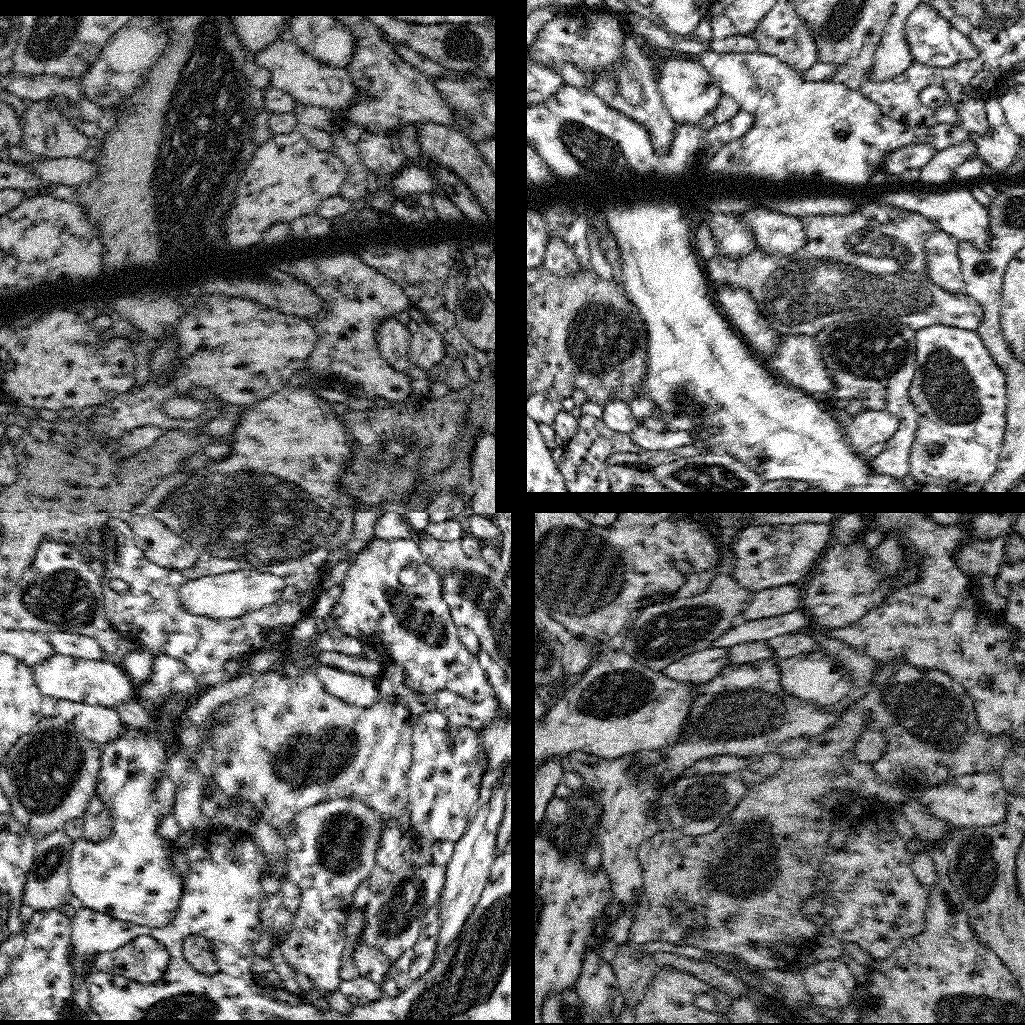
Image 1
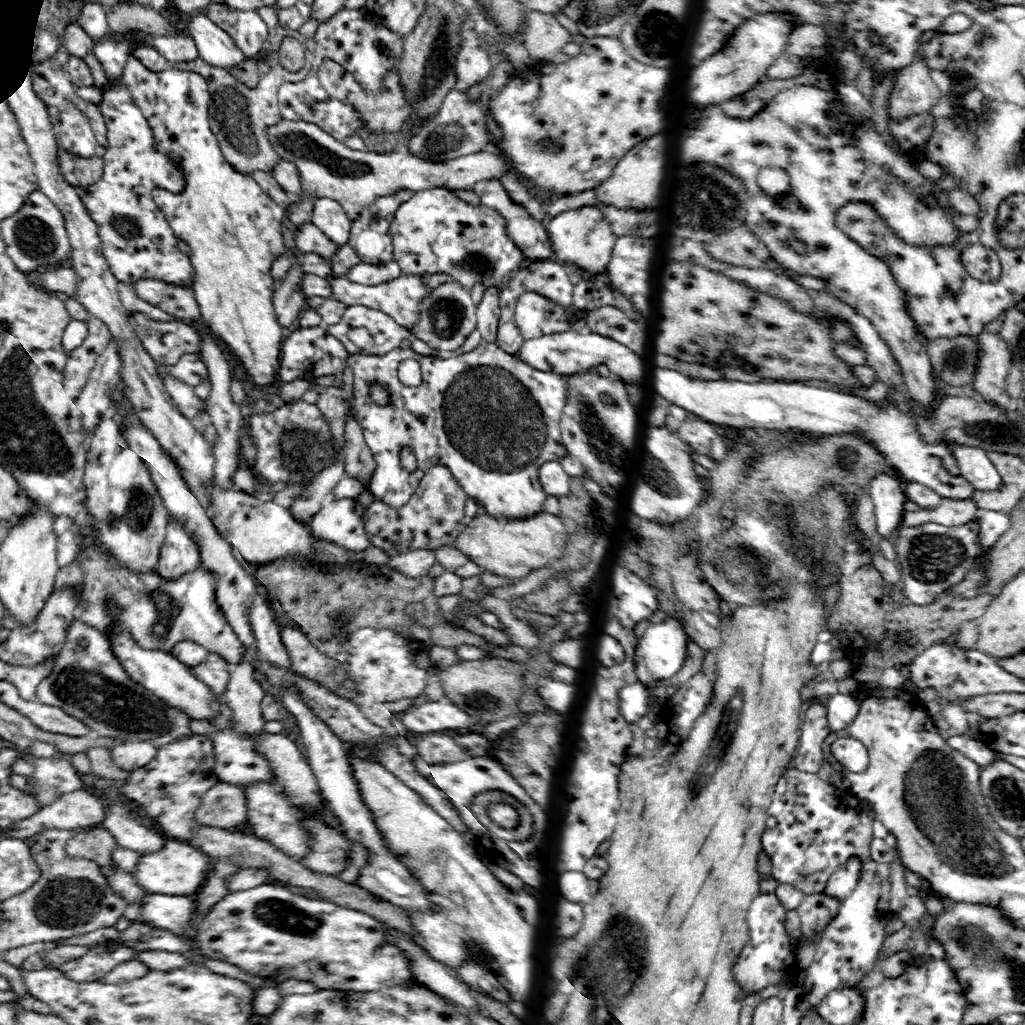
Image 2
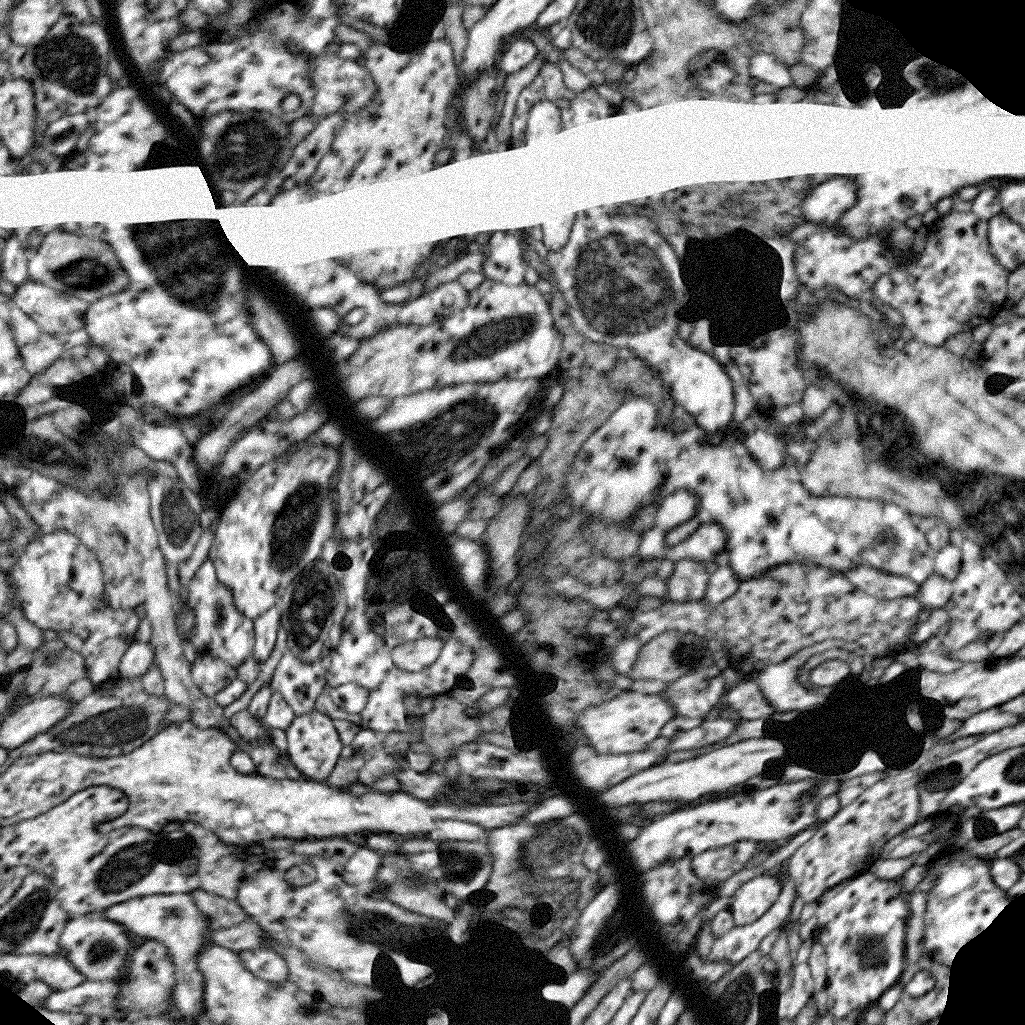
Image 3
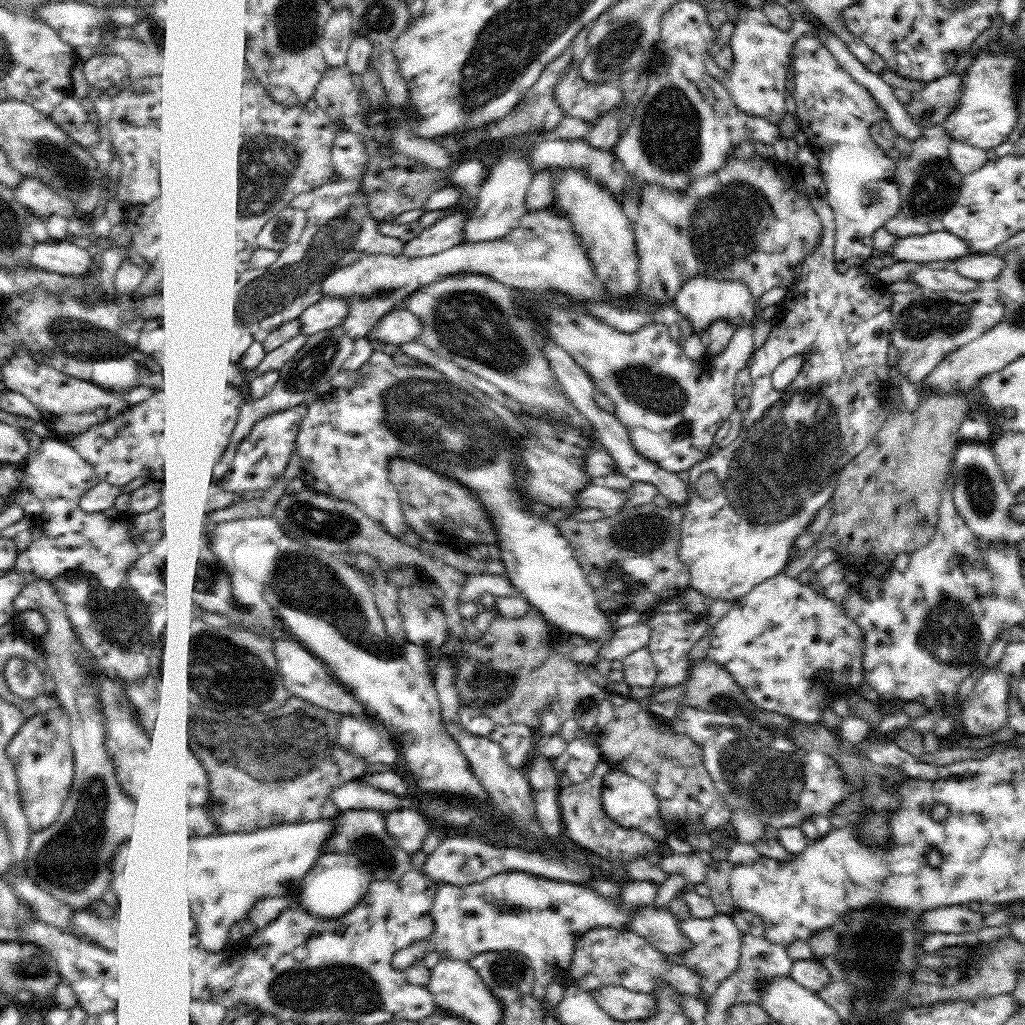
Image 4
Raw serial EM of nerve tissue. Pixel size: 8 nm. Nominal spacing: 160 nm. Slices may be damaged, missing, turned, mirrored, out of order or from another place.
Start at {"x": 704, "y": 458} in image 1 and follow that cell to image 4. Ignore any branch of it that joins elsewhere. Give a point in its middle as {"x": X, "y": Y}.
{"x": 318, "y": 520}

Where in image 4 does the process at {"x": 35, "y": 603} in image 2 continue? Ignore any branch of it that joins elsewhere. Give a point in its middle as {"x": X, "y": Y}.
{"x": 222, "y": 880}

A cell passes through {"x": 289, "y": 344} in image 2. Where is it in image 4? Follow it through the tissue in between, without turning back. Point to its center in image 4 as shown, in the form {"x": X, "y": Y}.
{"x": 260, "y": 458}

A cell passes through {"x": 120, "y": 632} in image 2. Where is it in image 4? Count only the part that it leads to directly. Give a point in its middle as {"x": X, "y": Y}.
{"x": 409, "y": 830}

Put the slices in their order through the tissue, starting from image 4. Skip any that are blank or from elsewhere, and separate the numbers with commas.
4, 1, 3, 2

